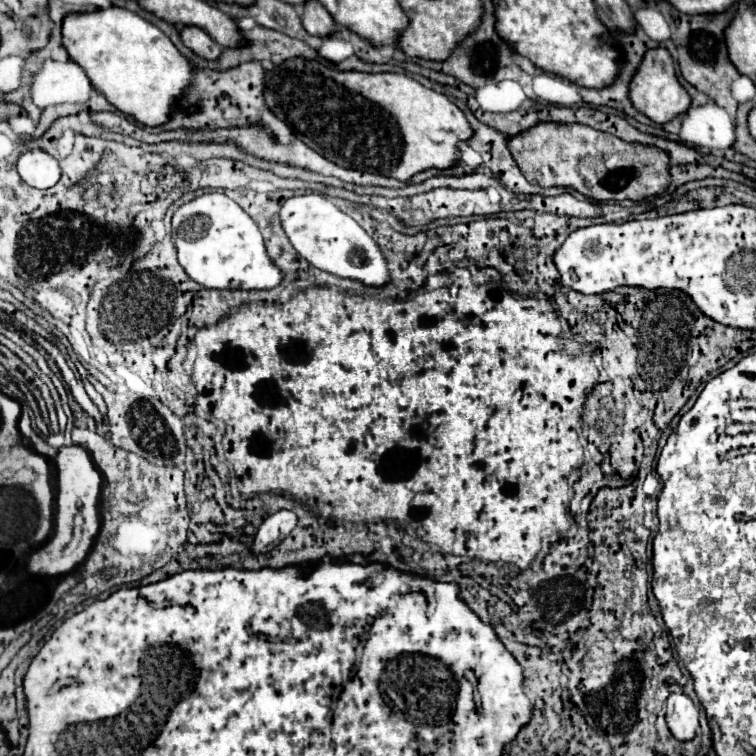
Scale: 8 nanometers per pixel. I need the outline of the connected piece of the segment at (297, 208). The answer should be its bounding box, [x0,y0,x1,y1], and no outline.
[280,194,390,288]

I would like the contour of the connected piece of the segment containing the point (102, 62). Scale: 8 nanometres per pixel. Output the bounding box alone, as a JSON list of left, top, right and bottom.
[62,6,198,128]

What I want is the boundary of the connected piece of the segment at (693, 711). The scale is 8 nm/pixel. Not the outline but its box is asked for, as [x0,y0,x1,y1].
[666,692,700,742]

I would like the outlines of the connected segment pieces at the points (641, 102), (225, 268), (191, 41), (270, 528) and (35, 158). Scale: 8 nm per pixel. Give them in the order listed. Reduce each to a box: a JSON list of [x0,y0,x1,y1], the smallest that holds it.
[[630,48,692,124],[172,192,284,290],[180,26,222,60],[254,510,296,552],[18,150,62,190]]

